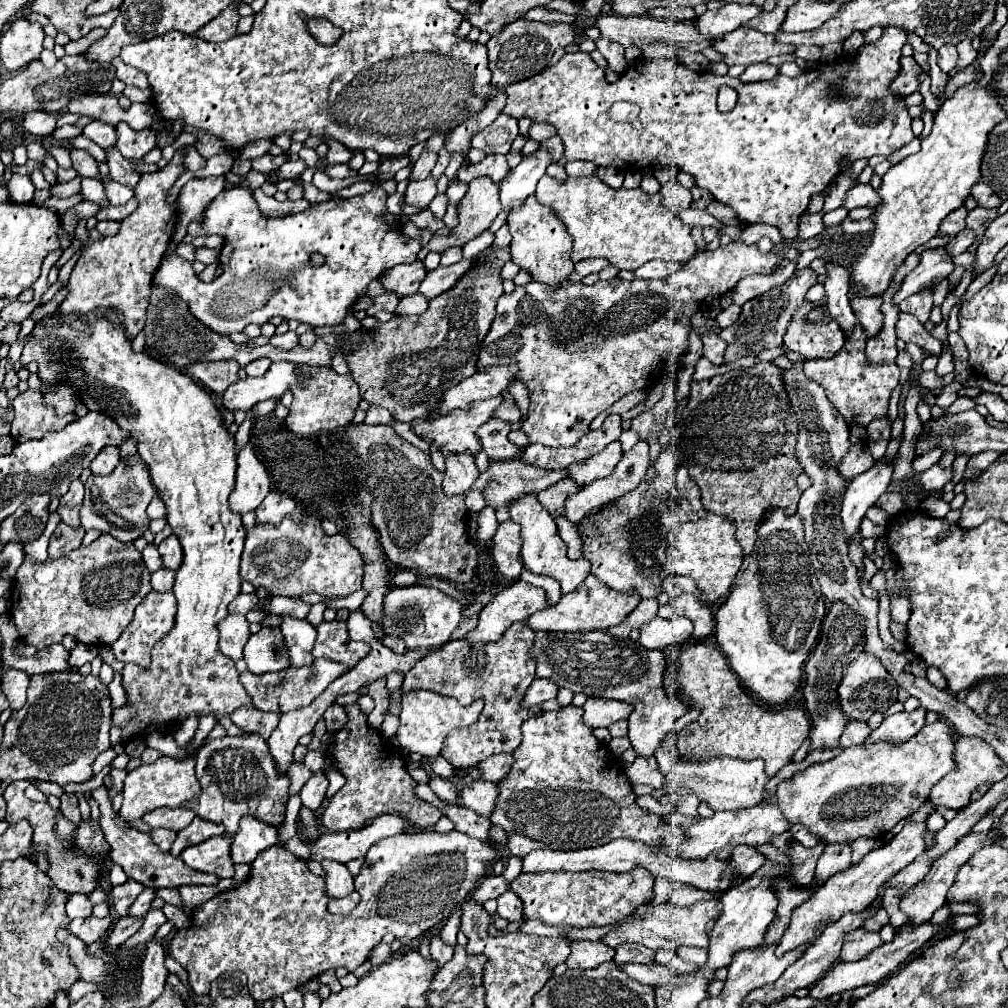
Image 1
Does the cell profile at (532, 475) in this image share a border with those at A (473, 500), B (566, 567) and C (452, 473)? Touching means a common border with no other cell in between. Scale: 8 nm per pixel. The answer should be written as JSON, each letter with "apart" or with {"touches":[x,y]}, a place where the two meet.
{"A":{"touches":[482,492]},"B":{"touches":[522,495]},"C":{"touches":[477,478]}}

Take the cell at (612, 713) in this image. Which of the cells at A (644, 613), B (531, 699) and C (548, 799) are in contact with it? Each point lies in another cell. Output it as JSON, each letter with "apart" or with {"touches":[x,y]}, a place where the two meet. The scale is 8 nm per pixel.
{"A":"apart","B":"apart","C":{"touches":[583,720]}}

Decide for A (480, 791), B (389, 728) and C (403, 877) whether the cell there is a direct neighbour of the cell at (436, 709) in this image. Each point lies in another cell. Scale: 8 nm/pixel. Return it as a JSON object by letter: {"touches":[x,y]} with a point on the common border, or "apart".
{"A":"apart","B":{"touches":[398,725]},"C":"apart"}

